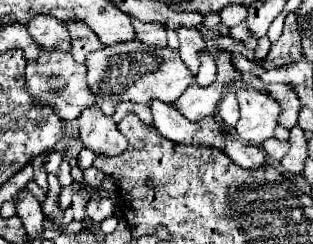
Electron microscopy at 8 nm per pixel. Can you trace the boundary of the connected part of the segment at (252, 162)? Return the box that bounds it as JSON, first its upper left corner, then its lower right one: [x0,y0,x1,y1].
[223,130,265,169]

